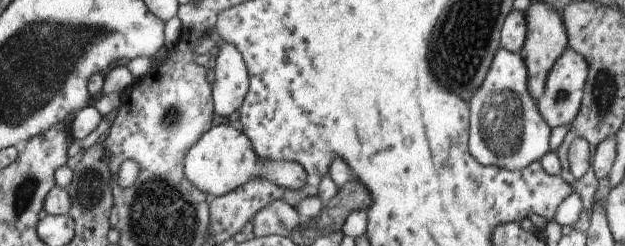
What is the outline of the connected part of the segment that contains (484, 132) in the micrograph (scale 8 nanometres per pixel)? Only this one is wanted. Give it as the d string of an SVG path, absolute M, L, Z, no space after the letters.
M498 48L478 89L467 101L469 107L468 151L482 165L519 170L539 160L549 149L550 128L538 113L527 90L527 69L517 53Z

